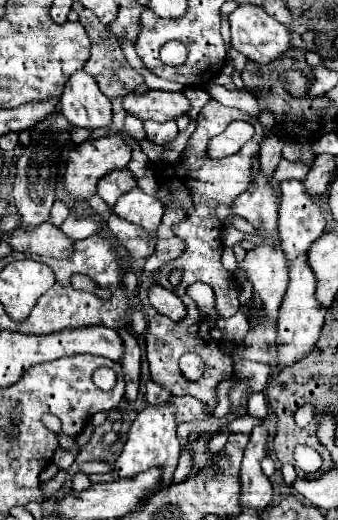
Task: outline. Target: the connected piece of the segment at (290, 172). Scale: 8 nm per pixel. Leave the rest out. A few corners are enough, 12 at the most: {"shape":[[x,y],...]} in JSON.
{"shape":[[282,158],[273,174],[273,186],[279,198],[279,183],[304,180],[311,165]]}

